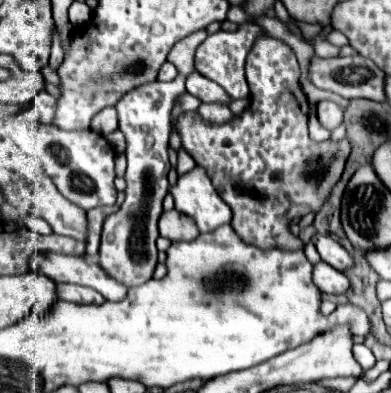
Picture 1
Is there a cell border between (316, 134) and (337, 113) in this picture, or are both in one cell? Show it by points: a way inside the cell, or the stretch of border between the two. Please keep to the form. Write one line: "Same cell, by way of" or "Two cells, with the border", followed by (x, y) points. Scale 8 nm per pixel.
Two cells, with the border (316, 107), (318, 118), (321, 124), (326, 129), (331, 131)

